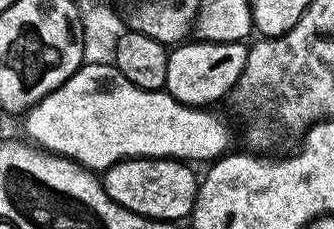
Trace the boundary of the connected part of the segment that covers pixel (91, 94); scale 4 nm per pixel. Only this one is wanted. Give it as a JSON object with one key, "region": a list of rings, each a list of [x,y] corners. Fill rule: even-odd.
{"region":[[[116,64],[86,65],[71,75],[53,93],[47,94],[40,103],[24,114],[28,140],[40,148],[69,157],[84,165],[86,169],[104,171],[110,169],[116,161],[131,157],[171,157],[186,163],[212,163],[226,152],[226,131],[217,117],[205,107],[183,105],[173,96],[160,89],[135,87],[118,71]]]}

